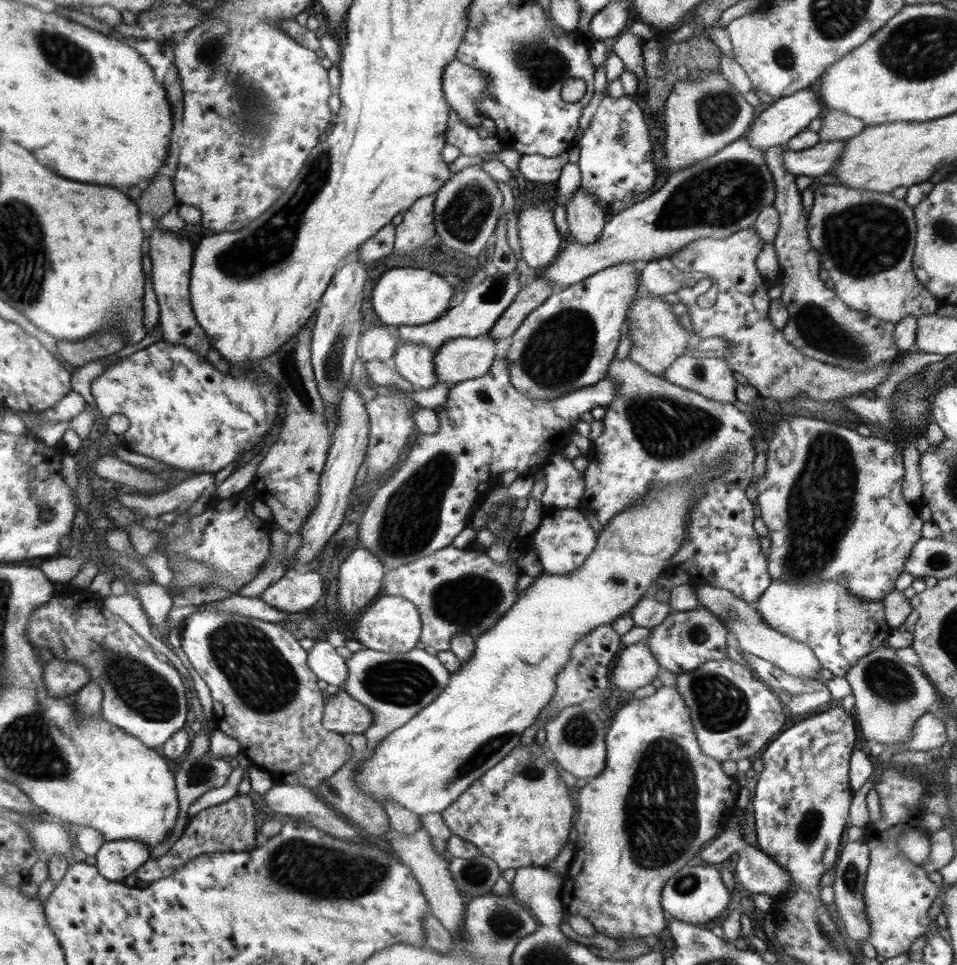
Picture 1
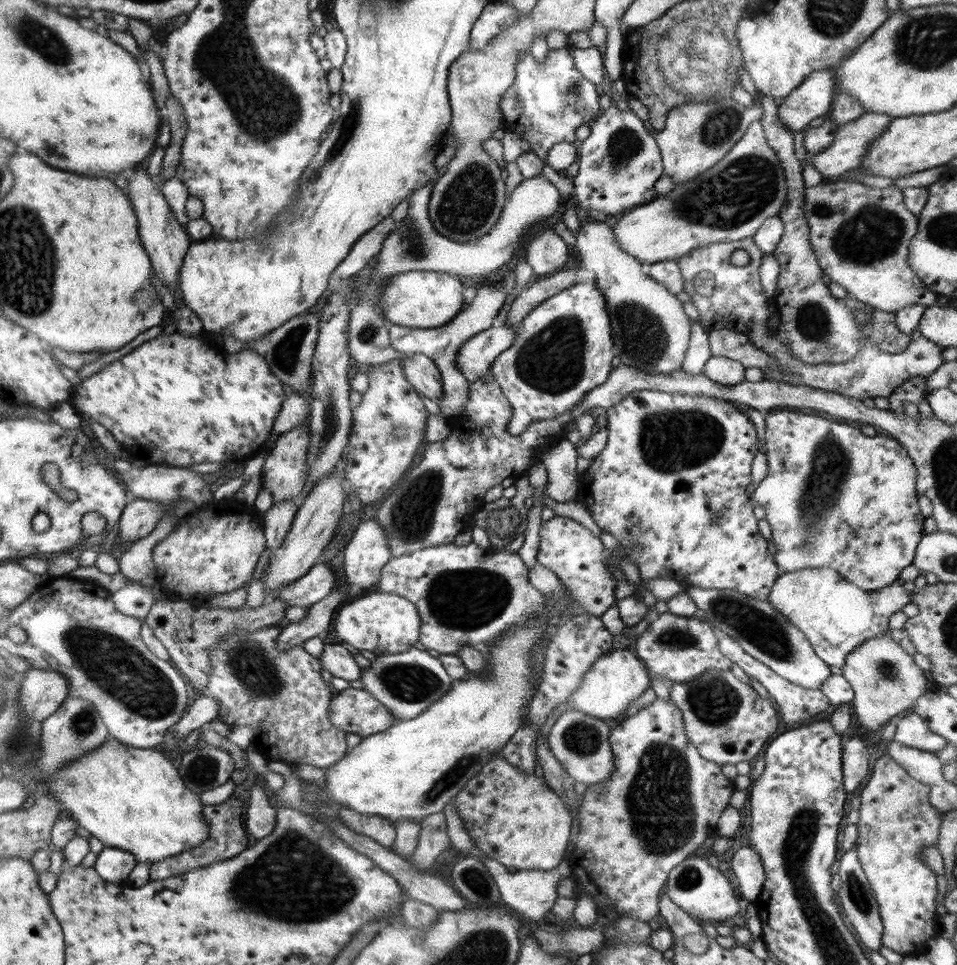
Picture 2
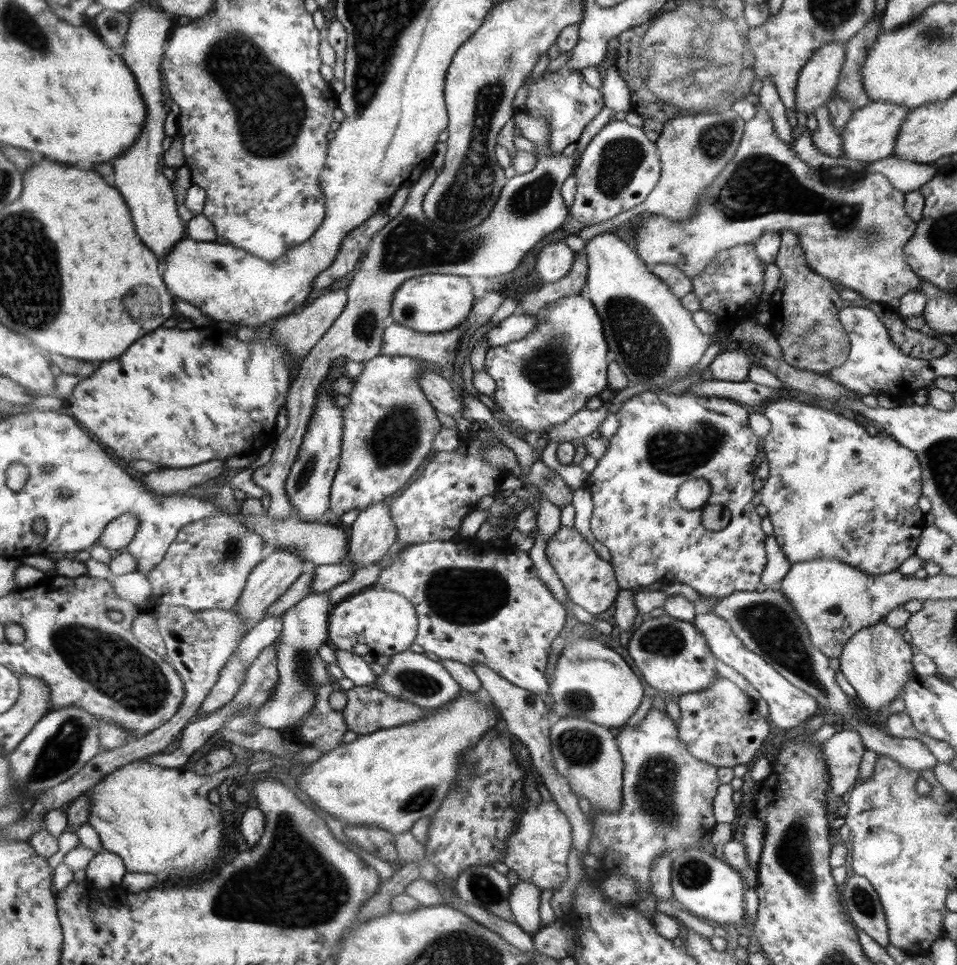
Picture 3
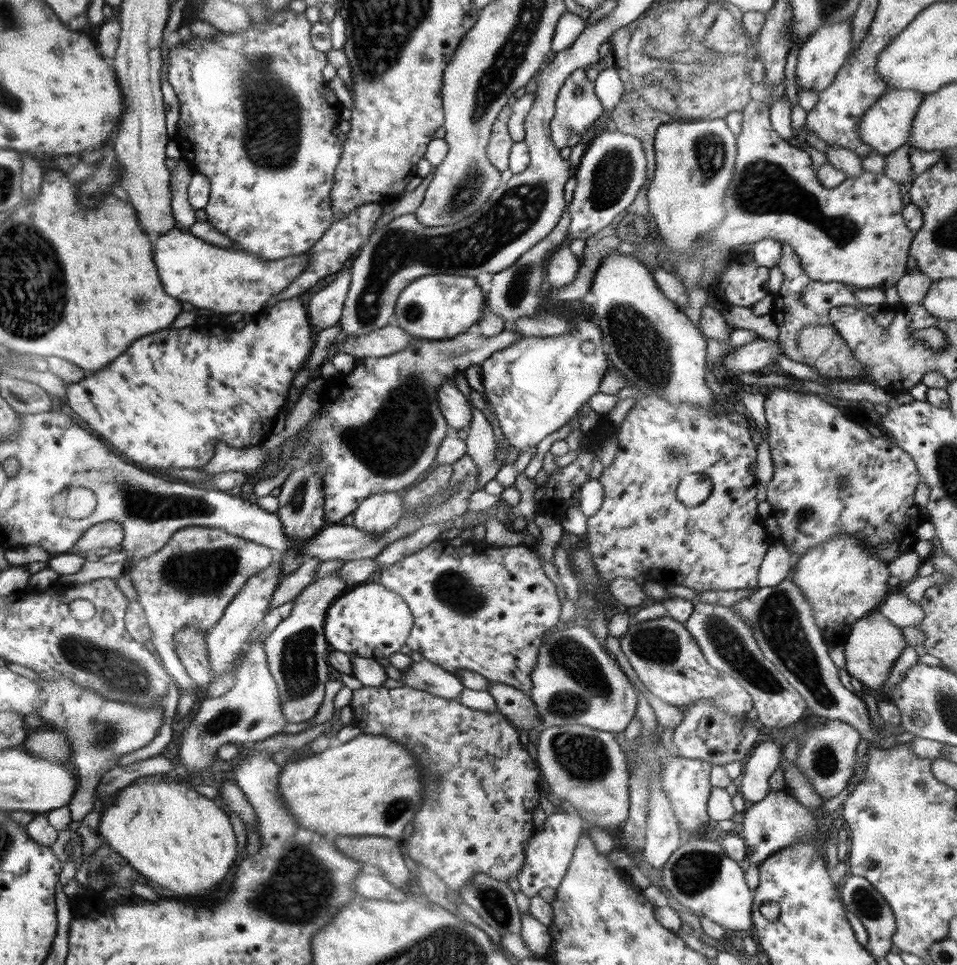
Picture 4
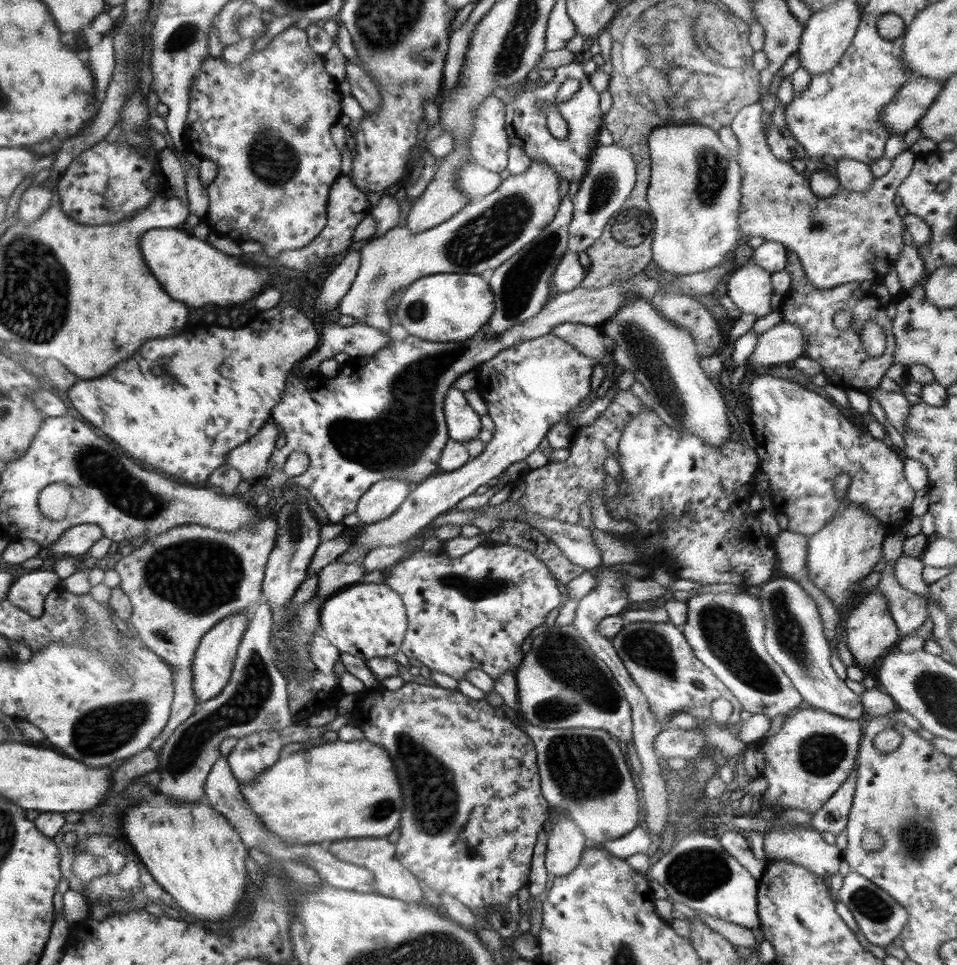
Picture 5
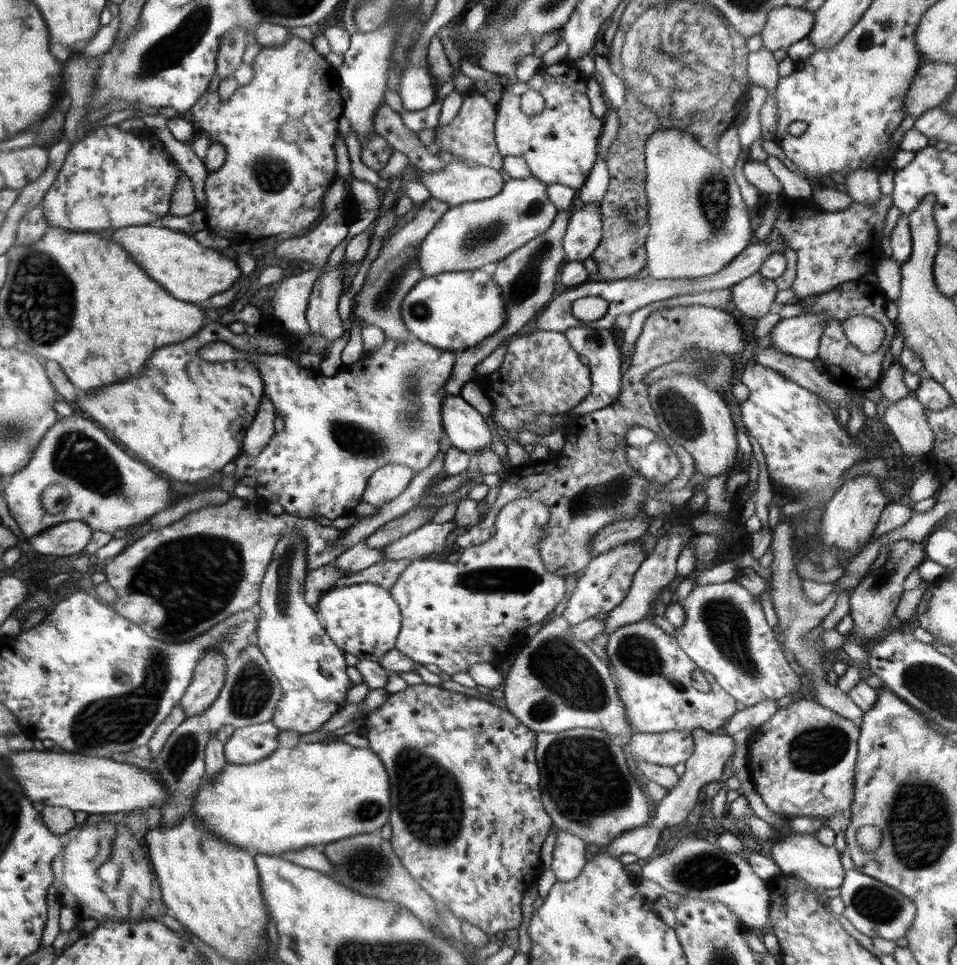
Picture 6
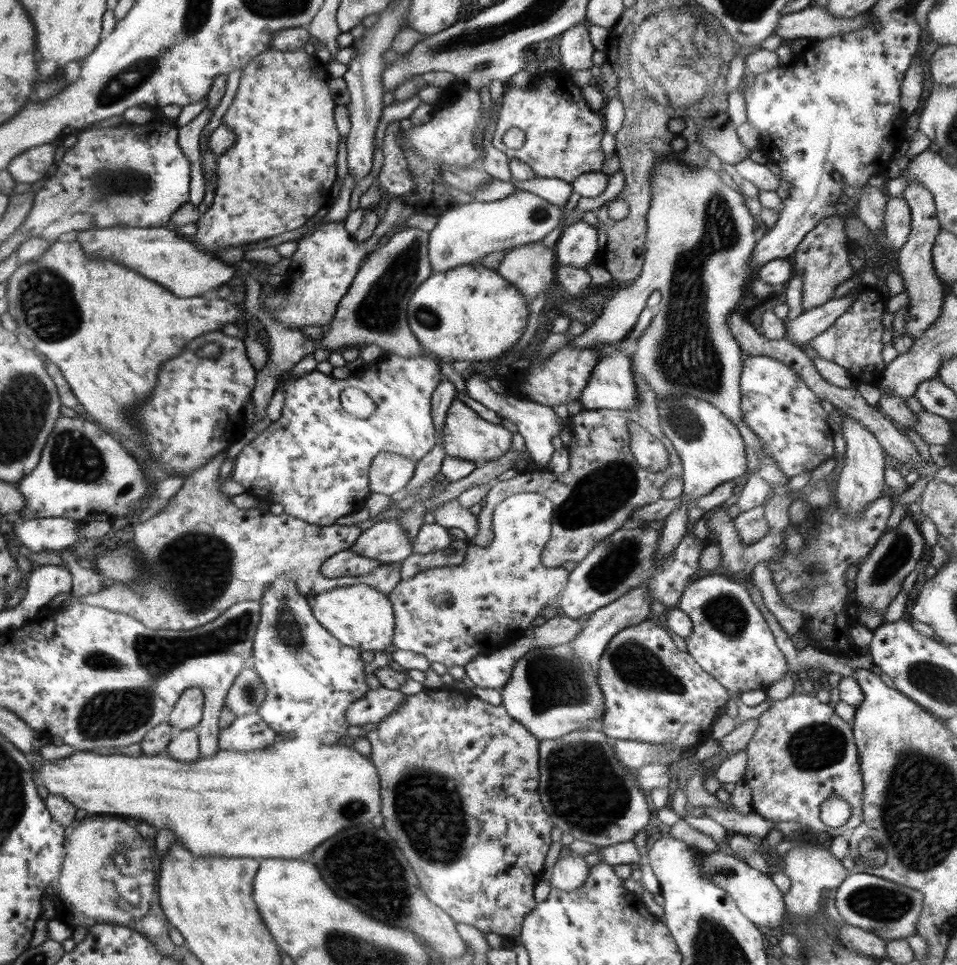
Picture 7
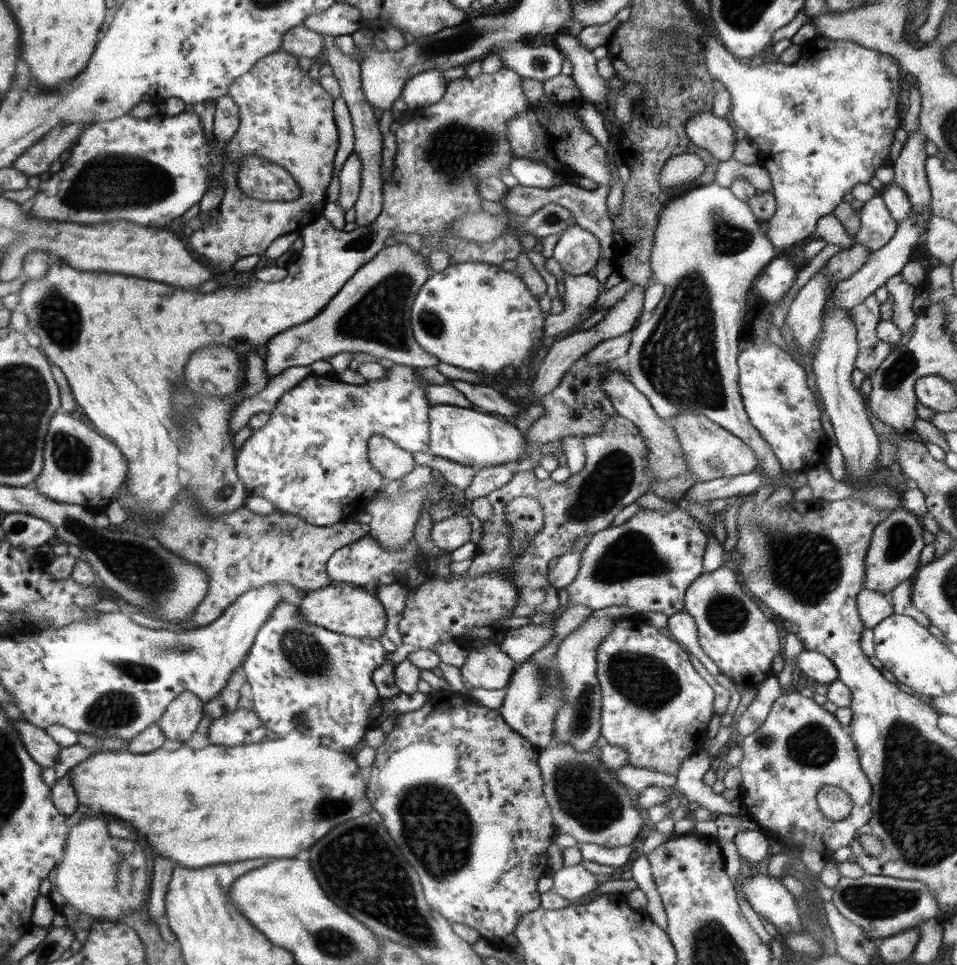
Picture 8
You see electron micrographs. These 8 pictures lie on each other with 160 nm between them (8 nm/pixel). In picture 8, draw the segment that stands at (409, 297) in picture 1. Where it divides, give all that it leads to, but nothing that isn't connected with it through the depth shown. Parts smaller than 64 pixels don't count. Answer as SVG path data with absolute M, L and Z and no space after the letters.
M482 262L458 263L454 264L454 266L448 265L442 272L431 273L414 299L411 313L409 314L411 316L410 322L411 329L413 330L413 337L422 347L422 350L428 355L438 358L440 362L446 362L446 364L464 368L464 370L478 372L481 376L484 374L486 376L497 375L505 366L524 367L534 360L534 357L531 356L531 350L533 350L532 347L534 344L539 347L540 339L545 336L543 324L546 317L542 315L538 301L539 299L528 290L528 287L524 284L524 281L520 276L504 271L501 265Z

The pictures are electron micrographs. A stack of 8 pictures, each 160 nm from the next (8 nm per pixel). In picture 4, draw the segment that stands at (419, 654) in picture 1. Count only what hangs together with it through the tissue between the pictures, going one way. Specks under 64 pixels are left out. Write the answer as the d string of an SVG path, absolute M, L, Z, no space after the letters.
M423 659L412 661L410 666L401 672L401 681L406 687L430 693L442 699L460 699L464 686L462 681L446 669Z

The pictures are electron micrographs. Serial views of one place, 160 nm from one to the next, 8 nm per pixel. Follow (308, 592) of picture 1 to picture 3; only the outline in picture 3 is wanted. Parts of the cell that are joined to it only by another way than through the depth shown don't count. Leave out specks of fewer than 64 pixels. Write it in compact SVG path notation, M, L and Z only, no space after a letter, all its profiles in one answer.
M348 561L321 566L314 566L312 563L305 562L303 571L316 573L314 574L314 580L312 580L312 593L322 593L330 591L342 582L346 582L354 574L355 566Z

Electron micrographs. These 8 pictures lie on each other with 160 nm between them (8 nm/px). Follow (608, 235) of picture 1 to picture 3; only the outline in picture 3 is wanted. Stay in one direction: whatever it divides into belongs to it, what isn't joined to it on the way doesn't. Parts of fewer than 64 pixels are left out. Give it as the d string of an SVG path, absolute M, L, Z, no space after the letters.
M760 104L754 105L754 108L756 108L754 118L745 122L744 133L734 158L720 171L720 174L714 179L714 182L712 182L709 187L706 187L706 190L701 194L698 203L698 212L694 214L694 218L690 218L690 220L686 220L686 222L680 222L680 224L674 224L674 222L670 222L670 220L664 218L664 216L649 214L650 220L644 220L640 226L634 227L636 230L635 251L640 257L640 260L643 260L645 264L674 265L692 280L695 276L700 276L700 274L702 274L706 265L720 253L721 250L751 243L753 240L759 239L761 234L764 234L766 231L780 233L789 230L795 232L796 236L798 236L802 248L804 249L807 263L814 272L817 272L820 276L828 280L842 284L845 288L851 288L854 292L861 294L864 299L887 304L895 298L904 296L911 290L921 290L920 279L918 279L919 276L914 274L910 265L905 261L905 244L912 238L917 227L916 223L910 220L906 215L905 194L900 192L897 188L894 188L890 184L888 178L878 172L853 172L848 177L840 179L829 176L827 170L810 168L803 160L798 158L792 148L778 139L778 133L775 131L774 123L772 123L772 119L770 119L770 116L766 113L766 109Z

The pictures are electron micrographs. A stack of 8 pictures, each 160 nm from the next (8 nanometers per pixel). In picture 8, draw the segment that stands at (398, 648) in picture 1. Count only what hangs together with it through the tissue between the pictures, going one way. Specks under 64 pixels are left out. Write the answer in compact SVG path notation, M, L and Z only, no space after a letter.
M333 582L326 588L302 593L299 609L308 622L344 636L367 640L380 639L384 635L386 611L383 604L370 592L364 592L348 583Z

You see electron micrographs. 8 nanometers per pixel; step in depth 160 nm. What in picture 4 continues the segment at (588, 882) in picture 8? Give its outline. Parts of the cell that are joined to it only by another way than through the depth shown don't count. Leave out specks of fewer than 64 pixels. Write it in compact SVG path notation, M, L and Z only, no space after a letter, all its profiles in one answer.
M562 810L562 813L553 813L547 816L542 828L534 830L534 835L530 836L523 848L525 863L517 874L519 890L522 890L526 896L530 898L536 896L542 888L548 888L548 886L558 888L568 870L578 839L584 834L582 820L582 817Z

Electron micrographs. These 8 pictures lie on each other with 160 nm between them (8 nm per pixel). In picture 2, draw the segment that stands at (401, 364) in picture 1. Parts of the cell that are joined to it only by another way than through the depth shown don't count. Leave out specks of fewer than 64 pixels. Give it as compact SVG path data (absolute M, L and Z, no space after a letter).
M422 354L401 359L406 380L412 384L414 390L426 398L440 402L443 397L441 374L436 363Z

